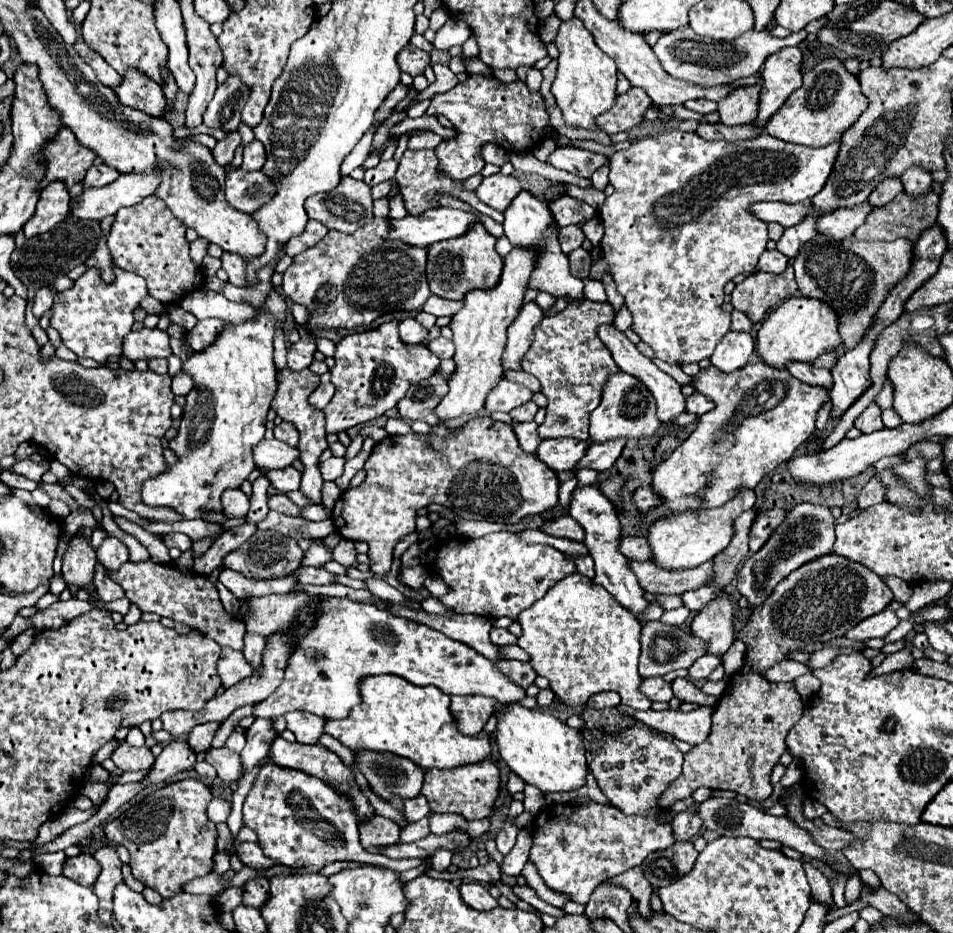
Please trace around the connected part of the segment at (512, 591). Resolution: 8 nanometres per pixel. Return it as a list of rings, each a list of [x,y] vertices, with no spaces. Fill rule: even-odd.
[[[491,533],[479,539],[451,537],[439,543],[435,573],[445,579],[451,593],[441,601],[457,613],[481,617],[511,617],[531,607],[559,579],[576,571],[571,559],[561,551],[545,545],[525,545],[513,533]]]

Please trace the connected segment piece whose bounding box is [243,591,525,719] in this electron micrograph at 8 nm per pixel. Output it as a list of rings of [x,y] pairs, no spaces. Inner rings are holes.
[[[289,591],[281,595],[265,595],[265,597],[247,597],[243,599],[245,605],[245,625],[249,633],[257,633],[263,639],[275,635],[275,633],[287,633],[295,629],[305,629],[305,635],[297,639],[297,647],[293,649],[291,657],[287,659],[287,669],[283,683],[271,693],[265,701],[259,701],[253,705],[253,717],[279,717],[287,711],[303,709],[311,711],[323,719],[343,719],[349,715],[351,707],[359,703],[359,681],[367,675],[381,675],[381,673],[393,673],[399,675],[415,685],[435,685],[447,695],[487,695],[497,699],[499,703],[513,703],[521,701],[525,697],[525,691],[517,687],[509,677],[505,677],[491,661],[487,661],[483,655],[479,655],[475,649],[451,641],[449,637],[443,637],[443,633],[417,623],[407,621],[403,617],[395,617],[389,611],[377,609],[375,605],[357,603],[351,599],[339,599],[339,597],[327,597],[327,595],[311,595],[307,591]],[[301,617],[309,619],[309,625],[301,621]]]

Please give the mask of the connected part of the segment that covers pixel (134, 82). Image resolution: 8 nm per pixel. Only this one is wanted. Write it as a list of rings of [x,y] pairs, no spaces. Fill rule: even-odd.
[[[129,69],[123,77],[123,83],[115,89],[115,93],[119,95],[123,105],[131,105],[135,109],[145,111],[147,115],[163,115],[165,109],[165,97],[163,97],[163,89],[151,81],[147,75]]]

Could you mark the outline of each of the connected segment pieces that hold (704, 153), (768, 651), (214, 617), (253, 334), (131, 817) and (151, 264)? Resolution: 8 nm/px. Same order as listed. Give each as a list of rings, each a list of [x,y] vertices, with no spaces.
[[[665,131],[659,133],[657,137],[647,137],[641,141],[631,143],[629,149],[623,151],[615,151],[611,155],[611,173],[609,173],[609,183],[613,185],[614,192],[608,196],[604,205],[599,209],[599,217],[604,227],[603,239],[601,239],[601,259],[597,261],[597,265],[591,267],[591,277],[601,281],[603,273],[611,273],[615,283],[617,283],[617,291],[625,297],[627,307],[633,313],[633,329],[639,333],[641,341],[645,341],[647,345],[651,345],[651,349],[655,351],[655,357],[667,361],[667,363],[675,363],[675,365],[683,365],[689,361],[701,361],[705,357],[711,357],[715,351],[715,345],[725,337],[725,333],[729,331],[731,325],[731,315],[725,313],[721,309],[723,305],[723,287],[727,281],[731,281],[735,275],[739,273],[751,273],[757,267],[757,259],[759,255],[765,251],[765,245],[769,241],[767,237],[767,223],[759,221],[753,213],[751,213],[751,205],[755,201],[783,201],[783,203],[799,203],[799,201],[809,201],[813,199],[825,185],[831,167],[835,163],[839,151],[839,141],[821,147],[821,149],[813,149],[813,147],[805,147],[805,145],[795,145],[795,143],[787,143],[781,139],[775,139],[767,133],[761,133],[753,139],[747,141],[705,141],[701,139],[697,133],[683,133],[683,131]]]
[[[835,553],[823,555],[811,563],[805,563],[803,567],[795,569],[789,577],[785,577],[767,597],[767,601],[759,607],[751,609],[751,615],[747,617],[745,625],[741,627],[737,639],[741,639],[747,645],[747,657],[745,665],[731,677],[731,683],[721,695],[715,711],[713,711],[713,727],[709,737],[697,745],[691,747],[689,753],[685,753],[683,761],[683,773],[665,789],[663,797],[659,797],[659,807],[669,809],[677,799],[691,797],[695,789],[699,787],[711,787],[711,789],[729,789],[739,795],[745,795],[751,801],[765,801],[771,795],[771,771],[779,763],[779,757],[785,753],[785,737],[791,731],[791,727],[801,719],[803,715],[803,703],[801,695],[797,693],[795,685],[789,683],[773,683],[765,677],[765,671],[789,661],[789,653],[799,653],[807,645],[825,645],[831,639],[843,637],[849,629],[853,629],[859,621],[883,611],[893,599],[891,589],[885,585],[885,581],[875,575],[871,569],[863,567],[861,563],[855,563],[851,559],[843,559]]]
[[[149,561],[141,563],[127,563],[117,573],[107,571],[111,579],[115,579],[127,593],[127,599],[135,605],[139,605],[141,611],[153,611],[161,617],[169,617],[179,623],[187,623],[191,629],[199,629],[213,641],[217,641],[221,647],[231,647],[235,651],[243,651],[243,637],[245,637],[245,625],[241,621],[231,619],[221,601],[215,585],[195,571],[179,571],[175,565],[159,565]]]
[[[271,289],[263,305],[255,307],[253,319],[241,323],[223,323],[223,329],[205,351],[193,353],[189,359],[183,361],[183,371],[193,377],[195,387],[185,397],[187,401],[179,433],[173,441],[169,441],[169,447],[179,455],[179,463],[171,465],[167,473],[161,473],[159,477],[143,483],[141,497],[147,505],[173,507],[183,515],[183,519],[199,519],[209,509],[221,511],[221,493],[229,487],[239,487],[255,469],[251,449],[263,439],[267,411],[271,407],[271,401],[275,399],[277,389],[273,337],[277,329],[281,329],[287,323],[287,315],[287,299],[275,289]]]
[[[183,779],[149,793],[141,801],[141,805],[135,805],[115,821],[109,821],[103,827],[103,831],[109,841],[119,843],[129,851],[131,855],[129,865],[133,869],[131,871],[133,877],[143,885],[155,889],[161,897],[169,899],[183,893],[185,883],[197,877],[205,877],[213,871],[213,855],[217,853],[217,829],[215,829],[215,823],[209,821],[205,811],[209,799],[211,799],[211,789],[207,787],[207,783],[203,783],[201,779]]]
[[[151,195],[139,205],[119,209],[107,239],[107,247],[117,267],[143,277],[151,296],[164,305],[171,304],[200,289],[205,283],[201,269],[191,263],[185,231],[187,227],[163,205],[163,201]]]

